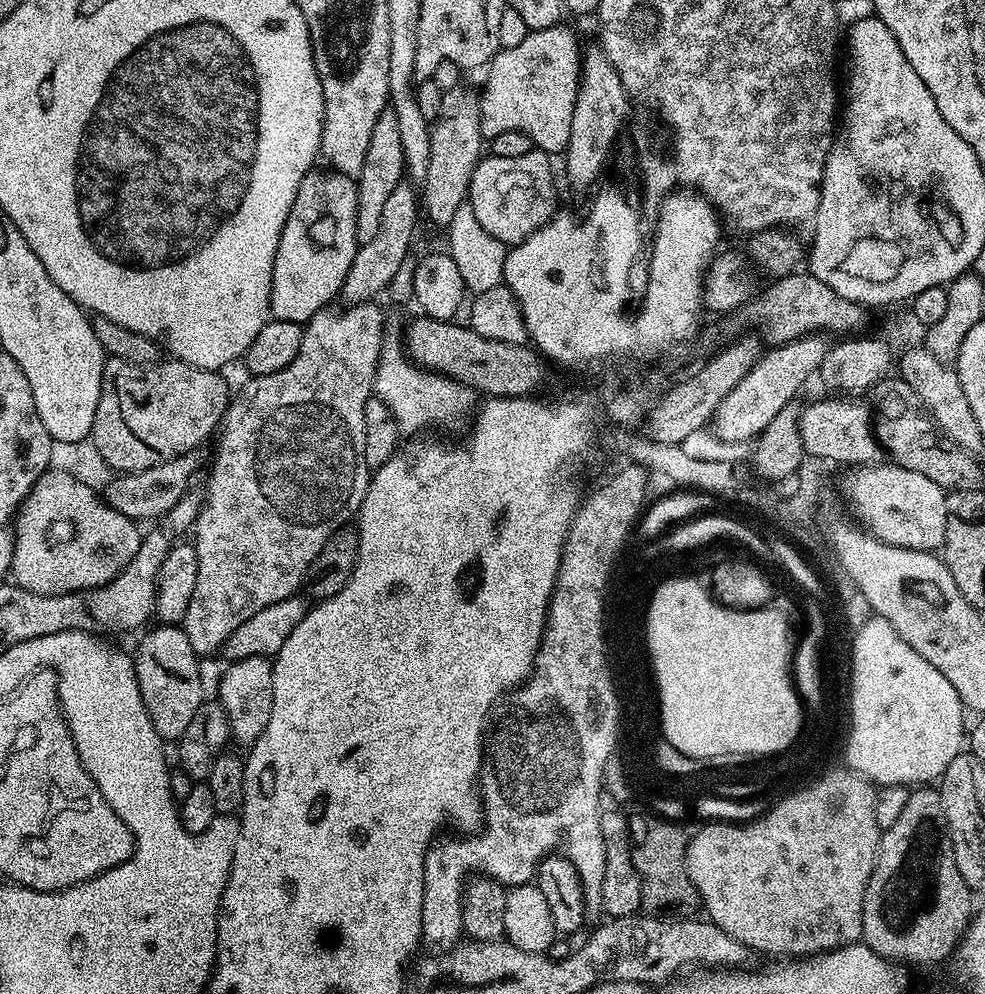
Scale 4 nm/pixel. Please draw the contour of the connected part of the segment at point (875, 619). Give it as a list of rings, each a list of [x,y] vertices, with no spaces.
[[[873,615],[871,620],[867,620],[855,632],[851,641],[851,664],[850,715],[856,719],[856,732],[850,733],[850,746],[848,747],[850,763],[856,764],[856,769],[860,772],[868,772],[868,776],[872,776],[876,780],[886,780],[889,787],[928,786],[939,781],[940,777],[944,775],[946,766],[950,766],[950,762],[954,762],[954,758],[960,755],[966,744],[966,724],[964,728],[966,709],[960,700],[958,690],[954,690],[954,686],[950,686],[948,679],[938,670],[934,670],[934,666],[930,666],[930,662],[926,662],[926,658],[922,658],[922,654],[918,654],[918,650],[914,650],[914,646],[907,644],[898,634],[898,630],[894,630],[894,626],[890,626],[890,622],[886,622],[886,618],[877,615]]]

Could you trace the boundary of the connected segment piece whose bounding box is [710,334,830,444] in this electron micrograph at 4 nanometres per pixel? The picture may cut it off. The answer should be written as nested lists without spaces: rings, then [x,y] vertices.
[[[823,335],[803,336],[789,344],[772,346],[761,355],[760,361],[732,390],[722,399],[715,416],[710,421],[717,438],[730,443],[755,441],[766,426],[770,426],[770,418],[778,414],[787,404],[797,399],[800,387],[807,382],[820,367],[822,358],[830,347]]]

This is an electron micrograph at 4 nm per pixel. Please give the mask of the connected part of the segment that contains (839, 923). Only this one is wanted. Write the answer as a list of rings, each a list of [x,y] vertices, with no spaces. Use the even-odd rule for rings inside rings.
[[[831,775],[815,788],[793,796],[788,803],[780,805],[780,808],[772,812],[768,820],[761,820],[760,824],[754,824],[749,820],[742,824],[708,824],[705,828],[698,829],[696,833],[693,831],[686,850],[686,870],[690,882],[694,882],[698,890],[703,911],[705,913],[708,911],[707,919],[717,924],[726,934],[730,934],[730,938],[742,942],[744,947],[753,953],[769,952],[772,958],[807,958],[822,952],[833,952],[835,948],[844,948],[861,939],[864,895],[870,882],[870,874],[876,865],[881,831],[872,813],[872,794],[867,784],[862,784],[852,776]]]

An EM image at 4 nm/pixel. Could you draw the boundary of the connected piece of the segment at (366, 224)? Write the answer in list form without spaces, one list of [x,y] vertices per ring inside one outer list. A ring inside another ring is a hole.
[[[391,106],[378,114],[378,122],[374,122],[374,131],[370,134],[370,146],[366,146],[366,162],[362,162],[362,170],[356,180],[356,243],[371,242],[379,224],[382,223],[382,209],[390,198],[394,186],[405,179],[404,155],[402,154],[402,137],[398,131],[398,114],[394,114]]]

